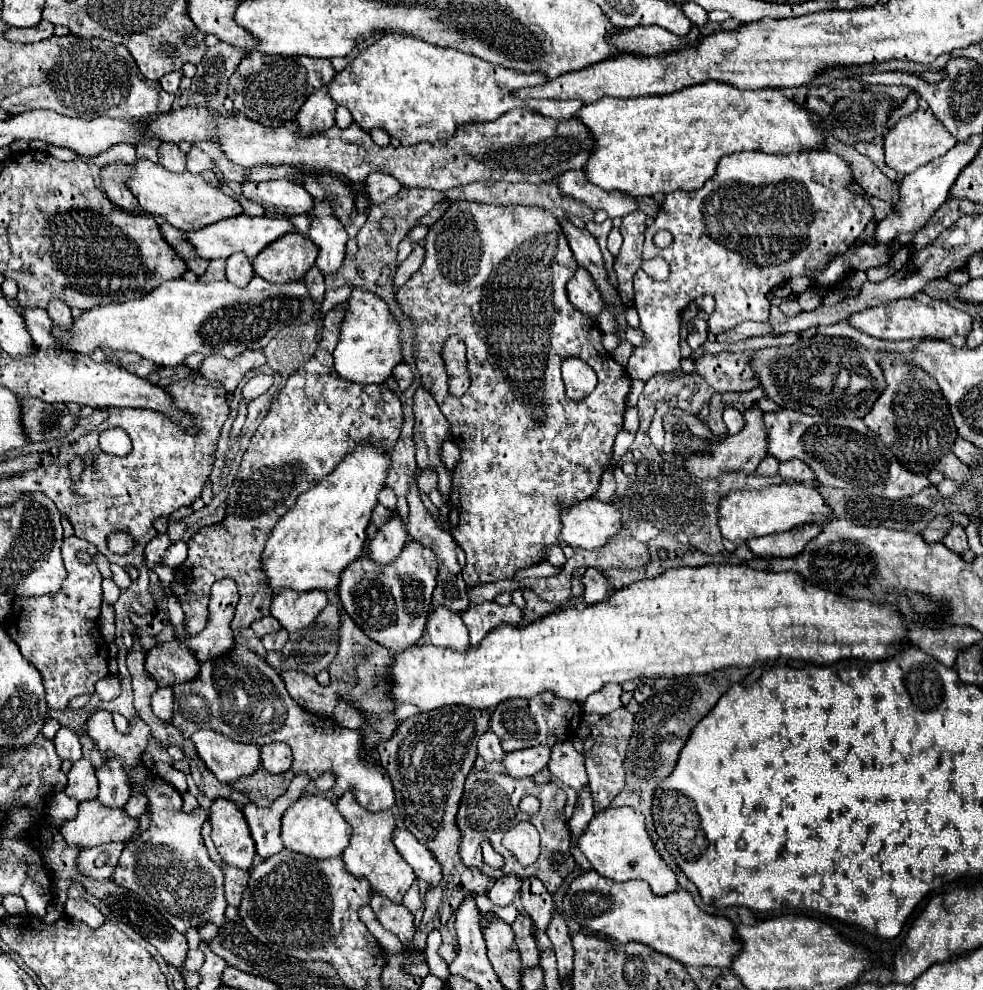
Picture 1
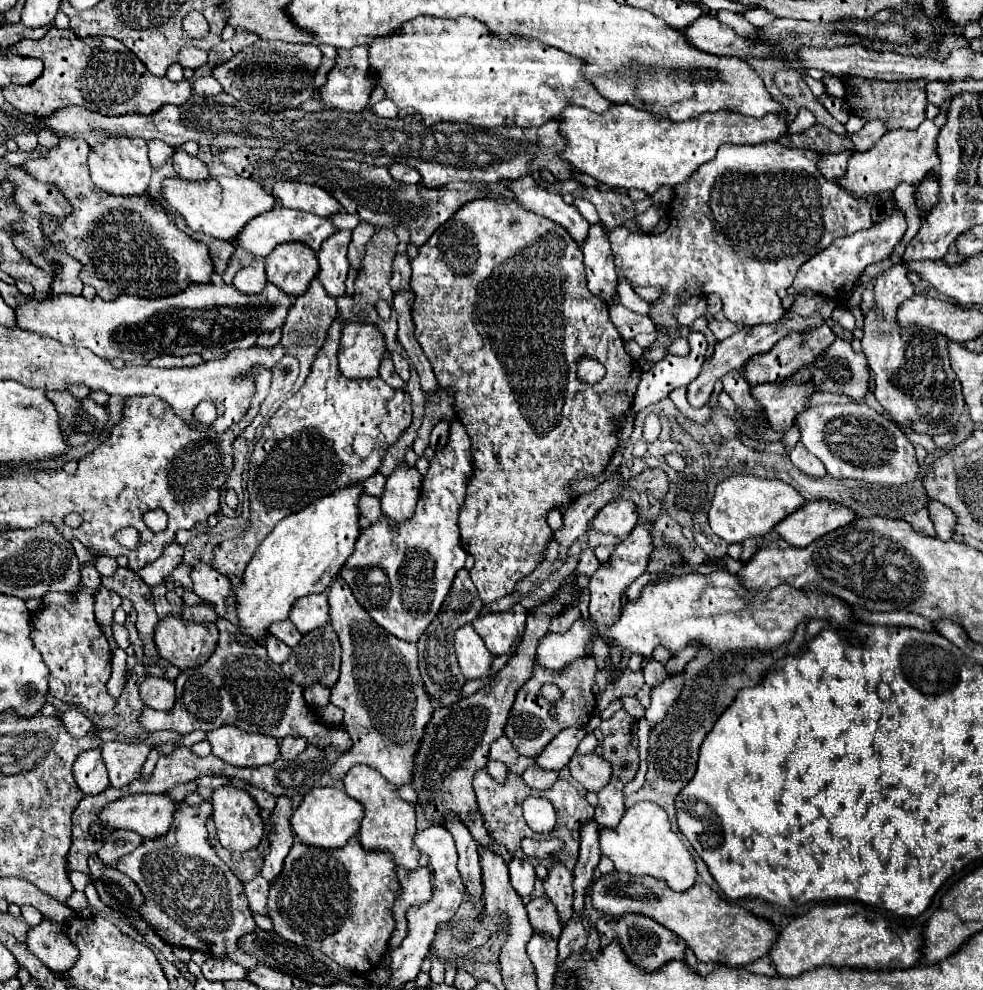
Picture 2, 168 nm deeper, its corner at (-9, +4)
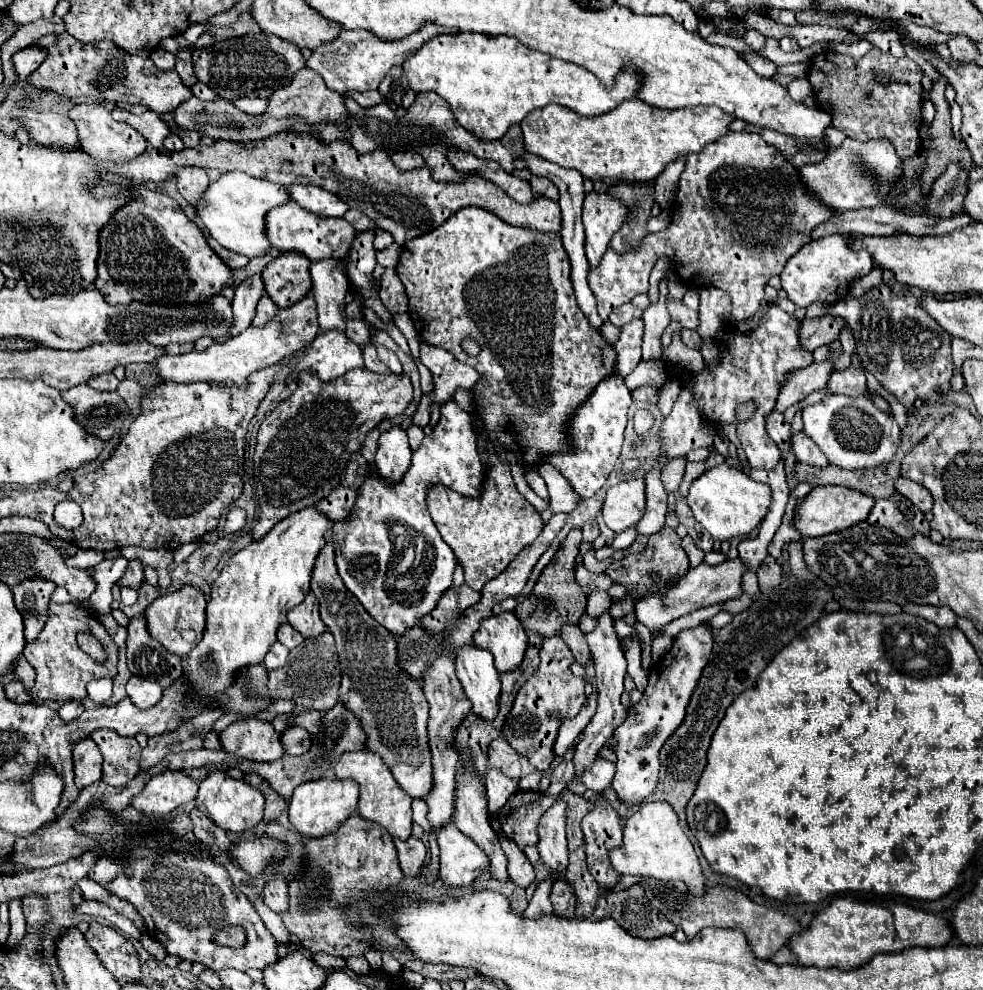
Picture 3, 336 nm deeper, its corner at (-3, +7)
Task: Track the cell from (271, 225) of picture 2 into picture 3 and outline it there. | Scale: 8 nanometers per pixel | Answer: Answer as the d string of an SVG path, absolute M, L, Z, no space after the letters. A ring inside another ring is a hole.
M294 201L274 207L266 215L266 237L270 245L280 251L298 251L306 255L310 261L320 261L326 257L344 259L354 235L356 235L356 229L350 223L346 223L342 217L340 219L338 217L318 217L316 213L302 209Z

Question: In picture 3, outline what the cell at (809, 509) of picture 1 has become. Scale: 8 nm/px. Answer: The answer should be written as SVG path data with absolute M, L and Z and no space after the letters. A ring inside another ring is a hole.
M722 463L706 473L702 473L688 491L688 505L694 519L718 541L734 539L752 533L764 521L768 507L772 503L772 491L766 483L756 483L740 469Z

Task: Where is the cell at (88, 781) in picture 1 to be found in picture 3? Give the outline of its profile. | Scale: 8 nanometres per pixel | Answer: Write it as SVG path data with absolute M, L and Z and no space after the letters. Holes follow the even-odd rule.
M92 739L80 741L74 747L72 755L74 755L74 773L78 789L84 789L86 785L102 779L102 755Z

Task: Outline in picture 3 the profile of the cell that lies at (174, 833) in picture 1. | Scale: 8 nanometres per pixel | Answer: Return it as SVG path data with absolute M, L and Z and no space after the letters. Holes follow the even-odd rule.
M190 839L190 845L198 851L198 855L188 853L188 851L172 851L172 849L168 849L168 851L158 851L158 849L148 849L148 847L134 849L132 853L128 853L128 857L124 861L122 877L116 877L114 881L106 883L106 889L124 901L130 901L138 909L138 913L142 915L142 919L146 923L148 935L152 939L156 939L158 943L162 943L170 955L178 955L192 963L194 961L204 963L212 971L222 971L228 967L234 967L238 971L244 971L248 967L264 969L266 965L278 961L280 955L278 955L276 939L264 927L260 915L256 913L256 909L252 907L248 897L232 883L228 871L214 861L214 857L208 853L208 849L202 843L198 847L198 841ZM124 869L130 869L132 875L126 875ZM234 925L238 925L246 931L246 943L242 947L234 949L234 947L224 947L224 945L214 943L214 935L220 929L234 927Z

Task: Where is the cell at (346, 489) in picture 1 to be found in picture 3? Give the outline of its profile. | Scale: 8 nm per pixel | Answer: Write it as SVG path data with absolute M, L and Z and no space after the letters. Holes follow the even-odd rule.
M316 507L302 509L282 519L266 537L252 541L226 563L212 583L204 637L184 661L186 677L196 695L208 699L222 693L232 683L238 667L256 665L264 659L276 641L276 629L286 623L288 609L298 605L310 591L310 573L332 525Z

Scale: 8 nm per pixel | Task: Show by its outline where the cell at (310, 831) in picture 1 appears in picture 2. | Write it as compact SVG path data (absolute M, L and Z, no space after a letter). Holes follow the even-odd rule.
M326 786L326 788L312 788L298 808L294 810L290 824L300 842L320 848L340 848L344 846L360 828L360 820L364 816L364 808L358 800L350 798L344 790Z

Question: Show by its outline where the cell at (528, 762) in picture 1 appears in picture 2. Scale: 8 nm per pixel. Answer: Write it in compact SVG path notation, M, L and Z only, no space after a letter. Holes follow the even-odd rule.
M586 724L562 730L548 744L548 748L536 758L536 764L540 768L544 768L544 770L560 770L560 768L564 768L570 762L570 758L574 756L576 746L580 744L580 740L584 736L586 736Z

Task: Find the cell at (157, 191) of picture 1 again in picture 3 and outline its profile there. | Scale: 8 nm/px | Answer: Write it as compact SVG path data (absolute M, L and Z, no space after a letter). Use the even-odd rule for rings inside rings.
M228 171L222 173L218 181L210 183L206 193L202 193L202 197L196 203L196 215L202 219L202 225L222 247L252 259L264 255L270 247L264 235L264 215L272 207L284 205L288 199L290 197L284 185L254 179L242 171Z

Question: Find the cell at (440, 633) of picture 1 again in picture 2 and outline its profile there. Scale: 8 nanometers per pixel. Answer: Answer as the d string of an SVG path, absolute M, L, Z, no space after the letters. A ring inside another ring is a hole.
M464 626L464 628L456 630L454 646L456 646L456 656L460 662L460 668L466 678L482 680L482 678L490 676L494 656L486 648L484 640L474 632L472 626Z

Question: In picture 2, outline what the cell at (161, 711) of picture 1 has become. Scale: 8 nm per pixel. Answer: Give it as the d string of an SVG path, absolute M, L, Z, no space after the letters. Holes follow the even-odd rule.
M144 678L140 698L152 710L170 710L174 704L174 682L160 678Z

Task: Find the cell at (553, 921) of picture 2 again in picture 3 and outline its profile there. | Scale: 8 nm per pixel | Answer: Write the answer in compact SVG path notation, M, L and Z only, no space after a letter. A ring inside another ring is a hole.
M556 879L552 883L552 891L550 891L550 901L552 901L552 907L554 907L554 915L558 917L570 917L570 915L576 915L576 897L570 889L570 885L562 879Z

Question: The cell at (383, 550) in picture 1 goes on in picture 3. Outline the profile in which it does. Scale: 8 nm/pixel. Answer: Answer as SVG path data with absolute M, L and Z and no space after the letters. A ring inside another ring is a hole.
M392 427L380 437L378 453L374 459L376 471L388 485L394 485L402 481L402 477L408 473L410 457L412 451L406 433L400 427Z

